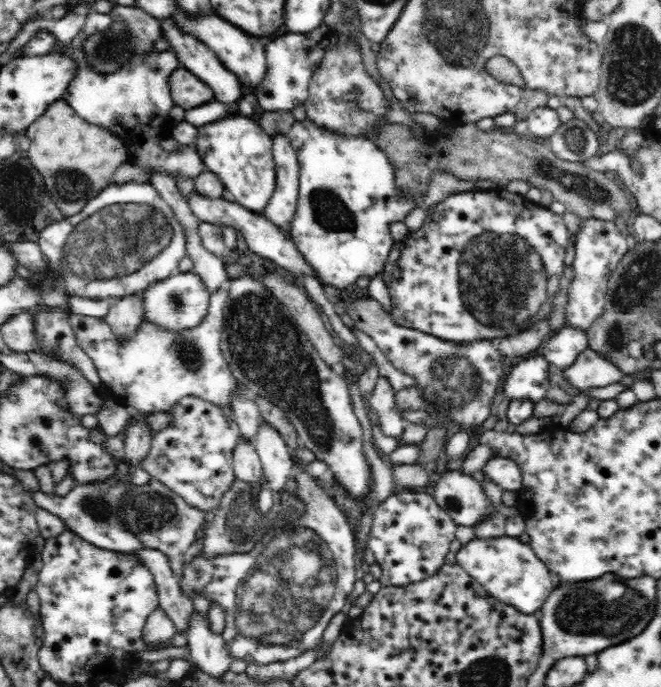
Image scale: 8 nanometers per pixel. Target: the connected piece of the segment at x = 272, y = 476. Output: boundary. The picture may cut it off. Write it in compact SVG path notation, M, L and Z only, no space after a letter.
M263 421L253 440L257 455L261 460L263 476L268 488L279 494L286 480L293 475L292 450L280 437L280 433Z

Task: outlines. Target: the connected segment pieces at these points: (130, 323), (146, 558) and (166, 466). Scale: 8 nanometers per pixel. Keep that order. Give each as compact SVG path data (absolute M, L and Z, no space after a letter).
M140 292L130 296L113 298L108 314L104 317L117 338L127 338L138 330L138 324L143 320L143 306Z
M140 549L131 554L136 554L153 574L159 607L174 623L176 633L187 633L195 609L192 600L182 591L181 577L174 576L168 557L158 549Z
M195 396L184 397L175 402L169 408L169 413L171 425L153 436L150 452L146 454L144 462L139 467L146 470L152 479L160 481L176 494L180 494L190 506L210 512L212 508L219 507L222 495L236 480L233 471L233 450L241 438L239 426L232 417L225 416L218 405Z

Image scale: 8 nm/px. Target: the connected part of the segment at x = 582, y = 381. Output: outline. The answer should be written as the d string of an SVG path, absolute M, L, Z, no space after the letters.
M588 347L570 366L561 370L562 376L576 390L590 390L620 383L624 374L609 360L610 358Z

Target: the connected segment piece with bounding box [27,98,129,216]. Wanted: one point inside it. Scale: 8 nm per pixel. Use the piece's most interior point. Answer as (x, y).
(76, 159)

